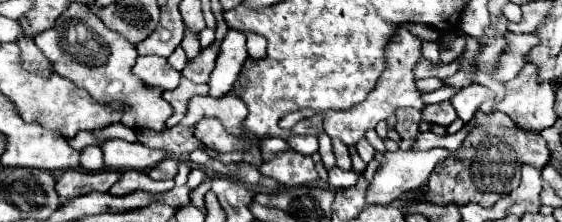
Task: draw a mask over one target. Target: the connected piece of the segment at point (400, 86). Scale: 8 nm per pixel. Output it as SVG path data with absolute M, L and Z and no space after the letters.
M397 27L395 35L389 39L385 47L385 61L387 69L381 73L375 89L367 95L367 99L347 111L325 111L323 115L323 129L331 139L341 139L345 145L355 145L359 139L363 139L367 129L375 129L379 121L387 121L395 115L399 107L415 107L423 109L421 95L415 87L413 79L413 67L421 59L421 39L411 35L407 27Z

